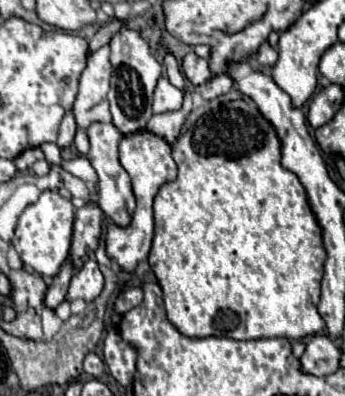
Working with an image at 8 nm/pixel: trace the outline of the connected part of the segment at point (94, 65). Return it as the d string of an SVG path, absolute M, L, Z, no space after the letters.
M104 45L98 51L90 53L88 65L82 71L80 89L72 107L72 113L76 119L74 147L82 155L86 155L90 149L86 129L94 121L112 121L108 101L106 101L108 87L110 87L110 47Z

